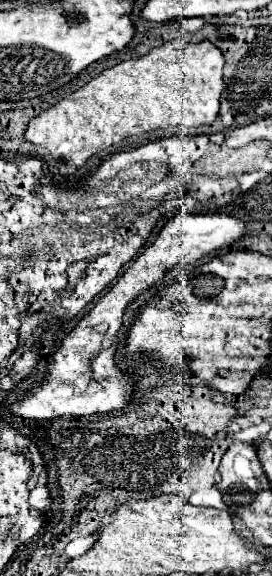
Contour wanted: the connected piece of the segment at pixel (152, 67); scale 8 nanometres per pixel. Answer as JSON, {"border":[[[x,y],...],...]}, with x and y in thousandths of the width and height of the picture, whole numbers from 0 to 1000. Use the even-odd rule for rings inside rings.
{"border":[[[765,69],[728,76],[669,73],[669,80],[610,73],[507,104],[463,104],[382,122],[309,153],[125,201],[96,222],[96,243],[169,257],[206,278],[221,302],[272,302],[338,267],[471,236],[610,219],[779,215],[824,156],[816,118],[816,90]]]}

